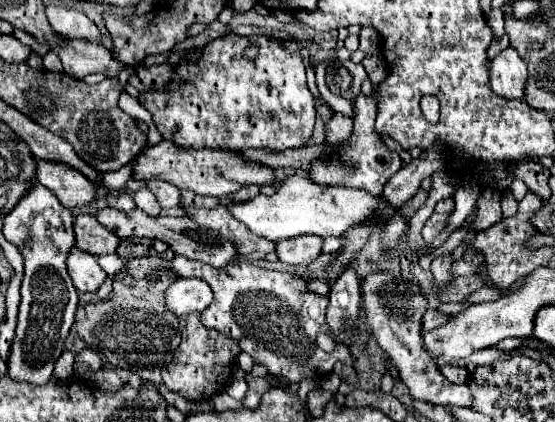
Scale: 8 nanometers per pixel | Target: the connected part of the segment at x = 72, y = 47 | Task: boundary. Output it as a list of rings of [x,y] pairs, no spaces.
[[[63,38],[63,42],[51,46],[51,50],[61,58],[65,74],[78,80],[82,80],[87,74],[93,74],[93,72],[103,72],[109,78],[113,78],[125,66],[113,60],[109,50],[105,50],[97,42]]]

